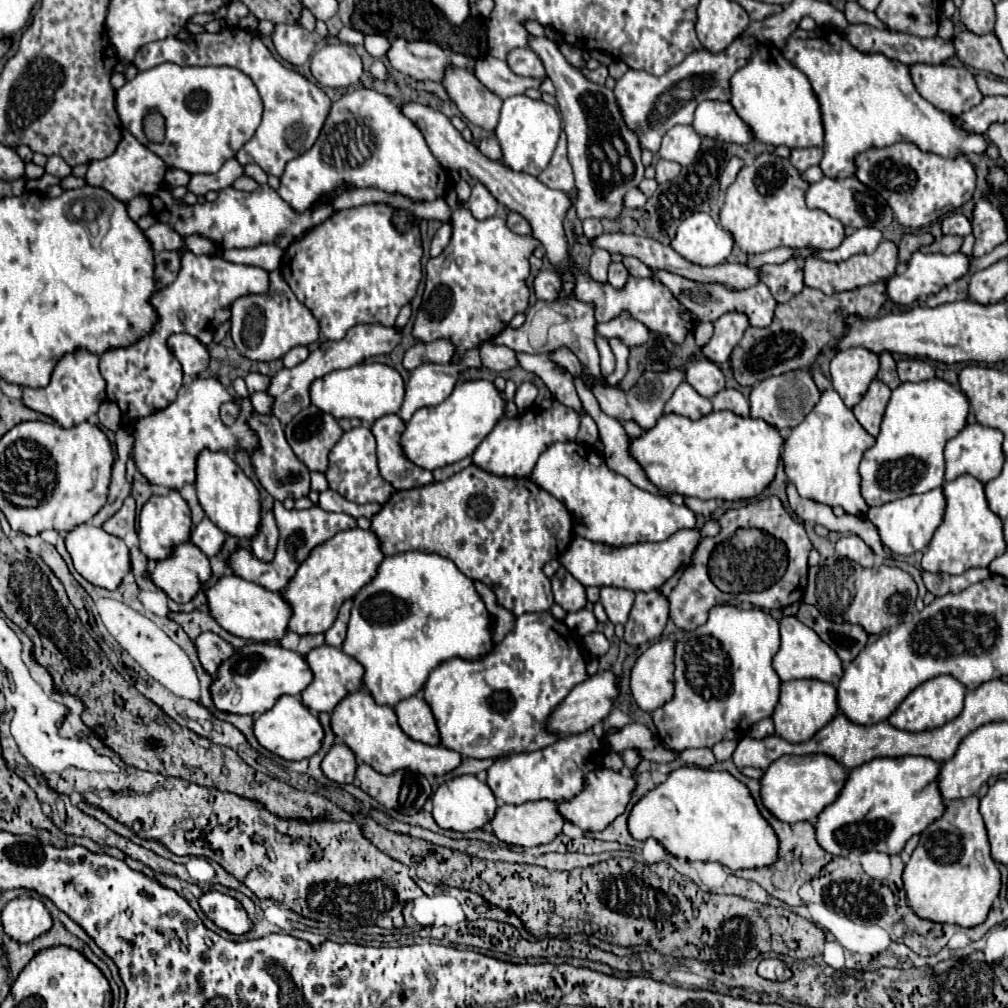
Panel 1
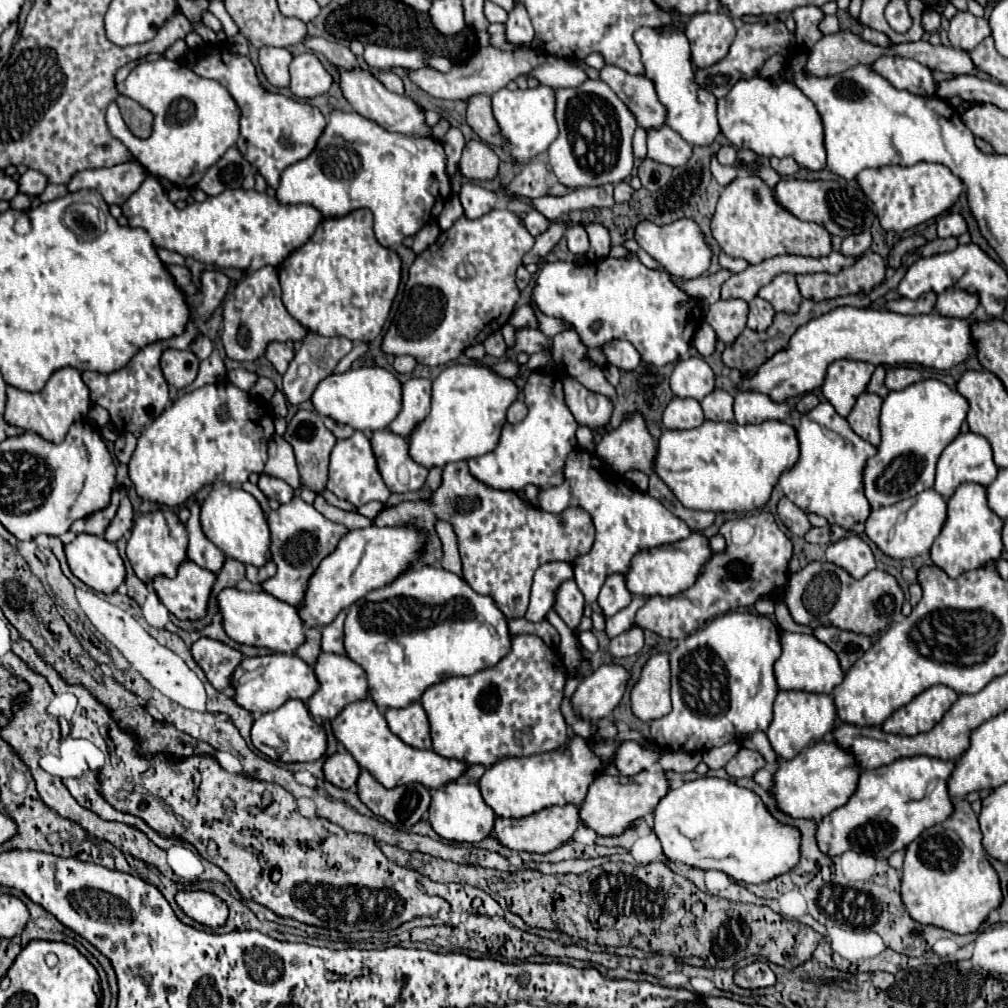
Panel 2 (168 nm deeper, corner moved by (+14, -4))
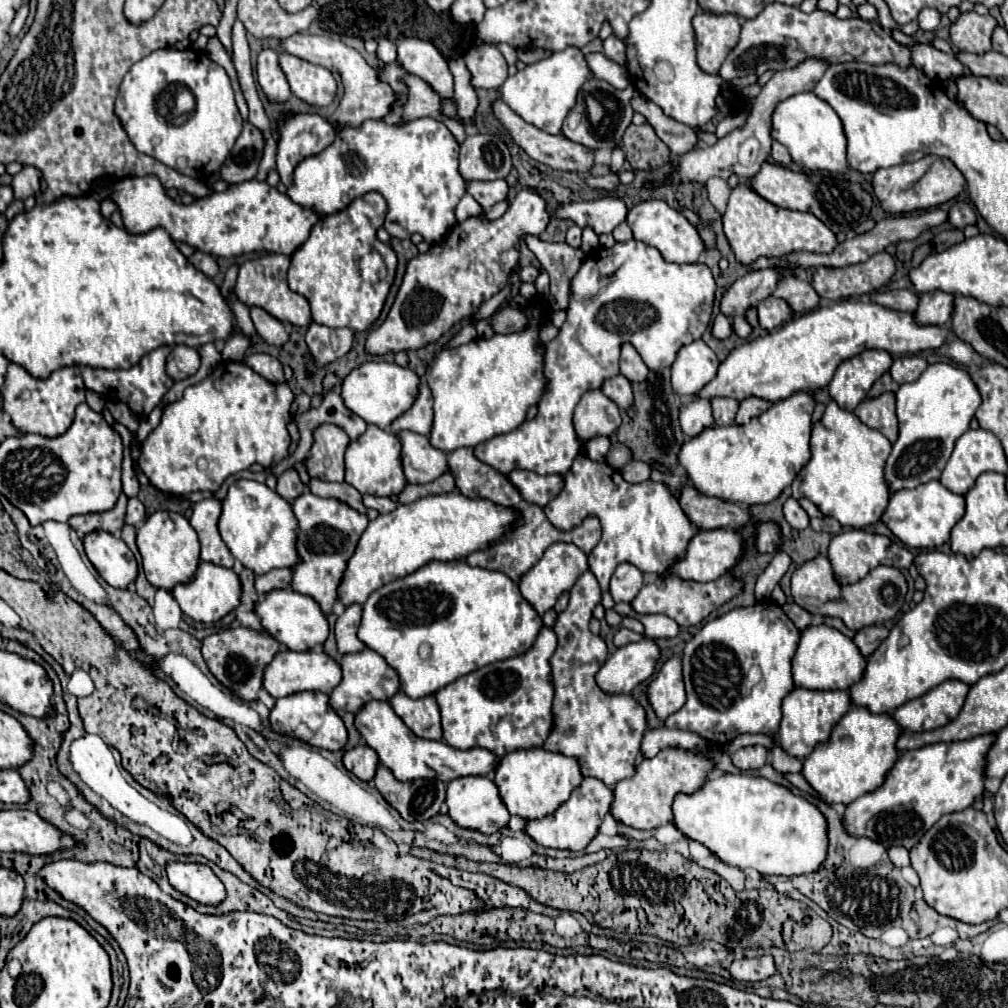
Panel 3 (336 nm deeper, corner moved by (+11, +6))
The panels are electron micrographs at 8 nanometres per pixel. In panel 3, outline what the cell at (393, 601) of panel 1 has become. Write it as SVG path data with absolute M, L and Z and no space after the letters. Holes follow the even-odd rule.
M451 560L425 564L413 574L397 578L375 590L363 604L363 616L357 636L367 648L383 656L385 662L397 672L401 692L405 692L409 698L423 698L435 694L449 682L477 668L527 652L541 628L541 616L521 596L519 586L513 584L509 576L485 568L473 568L463 560ZM421 644L431 646L431 656L427 660L419 656Z

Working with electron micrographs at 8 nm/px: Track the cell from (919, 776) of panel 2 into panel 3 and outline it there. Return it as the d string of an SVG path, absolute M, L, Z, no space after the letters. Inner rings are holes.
M993 734L951 744L939 742L901 752L879 788L847 804L843 814L847 834L855 838L871 838L887 848L913 848L943 814L965 810L973 804L975 796L983 794L981 772L985 770L985 748L989 748L991 742Z

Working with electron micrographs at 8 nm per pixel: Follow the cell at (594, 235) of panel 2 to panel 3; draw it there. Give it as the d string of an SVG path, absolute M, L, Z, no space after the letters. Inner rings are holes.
M603 198L595 202L559 204L555 210L551 210L551 216L557 220L571 220L581 228L589 226L595 230L595 234L609 234L625 220L627 208L619 198Z

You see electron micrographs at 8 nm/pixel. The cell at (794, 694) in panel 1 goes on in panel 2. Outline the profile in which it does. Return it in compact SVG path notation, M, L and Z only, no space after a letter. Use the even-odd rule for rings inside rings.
M780 690L774 702L774 720L766 734L774 752L780 758L790 760L812 742L822 740L834 728L834 724L836 724L836 704L828 694Z

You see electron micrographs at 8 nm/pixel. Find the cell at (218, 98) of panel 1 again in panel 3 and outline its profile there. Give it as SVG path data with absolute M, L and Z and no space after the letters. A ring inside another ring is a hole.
M161 48L147 54L143 60L135 62L119 86L119 94L115 100L115 114L123 124L129 140L139 152L149 154L155 160L163 162L165 166L175 168L177 172L197 180L207 180L211 174L215 174L221 168L225 156L233 148L243 126L243 118L237 110L233 86L227 72L215 62L211 62L205 52L197 52L191 48L187 50ZM183 90L191 90L191 96L195 100L195 106L189 112L177 112L177 96Z

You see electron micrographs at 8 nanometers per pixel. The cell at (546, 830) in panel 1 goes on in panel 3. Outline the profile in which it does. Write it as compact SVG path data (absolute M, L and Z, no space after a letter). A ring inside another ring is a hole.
M583 778L583 782L571 792L571 798L563 802L553 814L547 814L537 820L525 822L525 832L541 846L549 848L567 848L567 850L583 850L593 836L597 834L597 828L603 820L603 816L609 812L609 804L613 800L613 790L599 780Z

